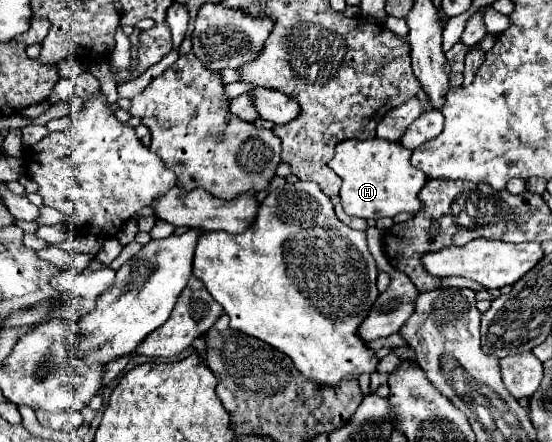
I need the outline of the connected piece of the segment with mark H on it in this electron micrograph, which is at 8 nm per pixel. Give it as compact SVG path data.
M349 139L335 147L335 155L329 161L329 167L341 177L341 205L343 211L351 217L361 219L381 219L395 217L397 213L417 213L423 209L417 193L427 183L427 175L421 175L409 163L409 149L401 143L385 139L357 141Z

